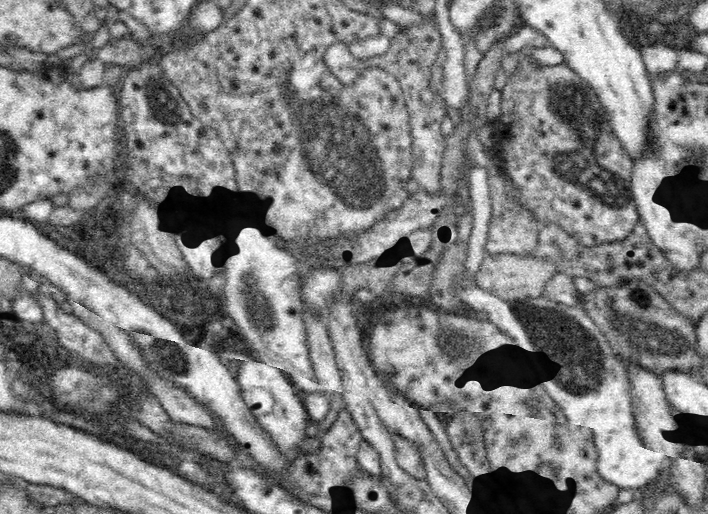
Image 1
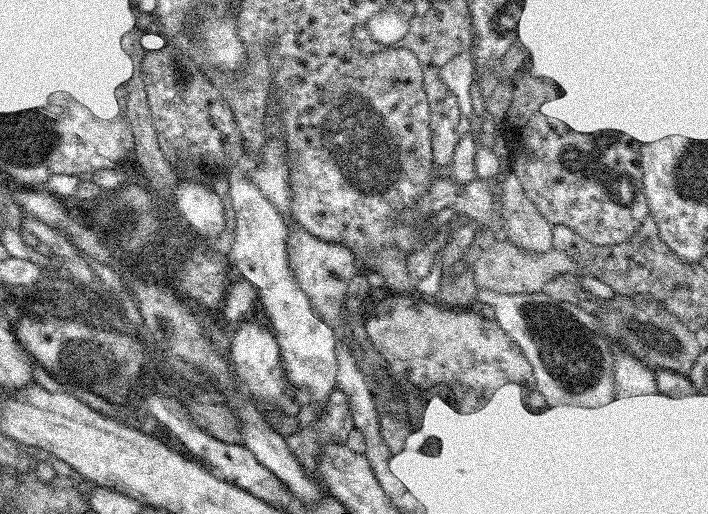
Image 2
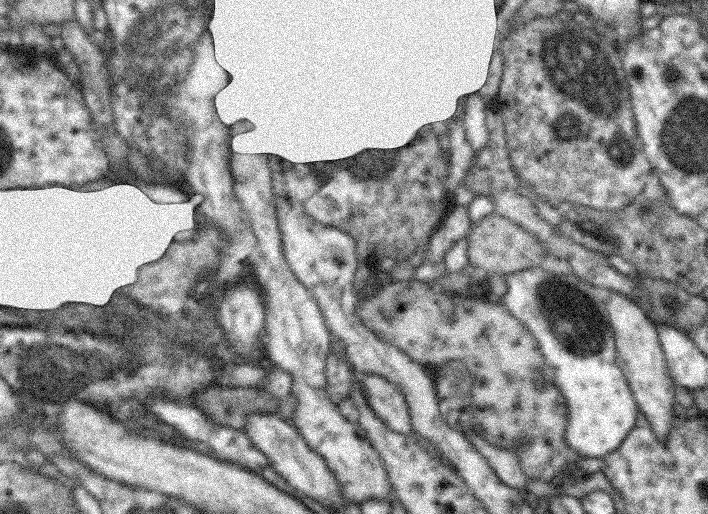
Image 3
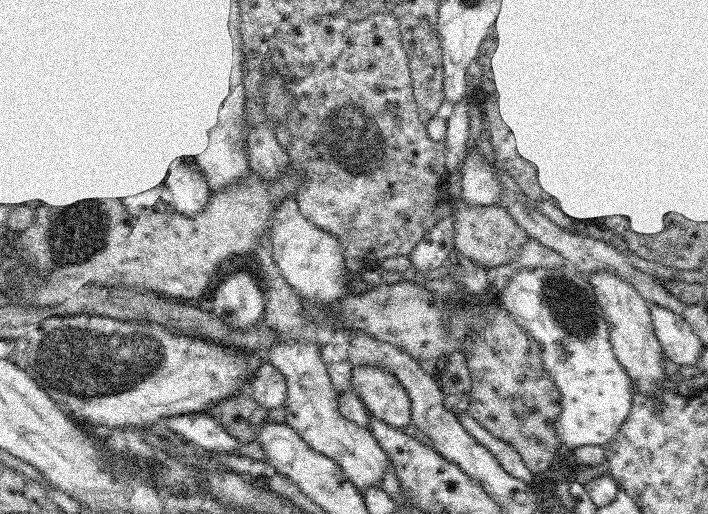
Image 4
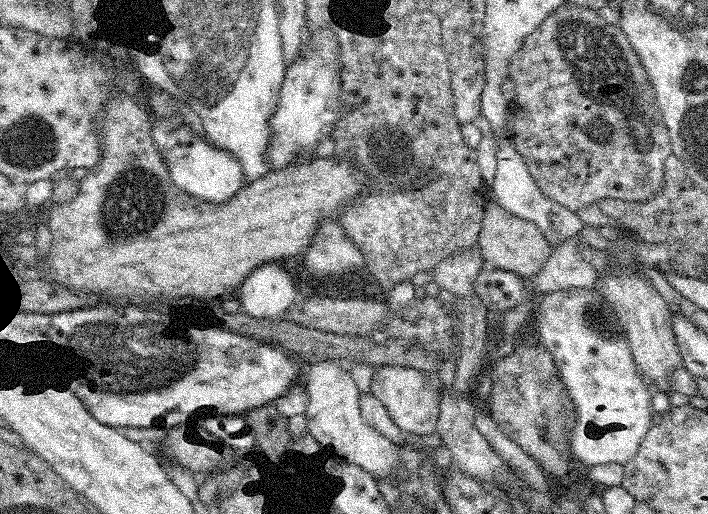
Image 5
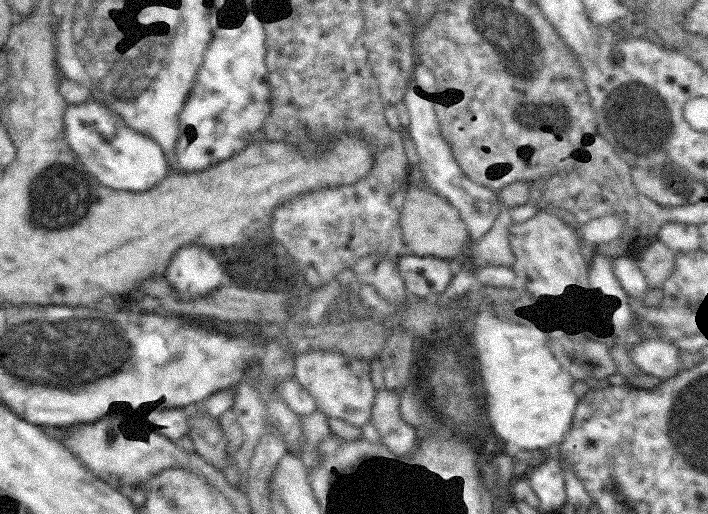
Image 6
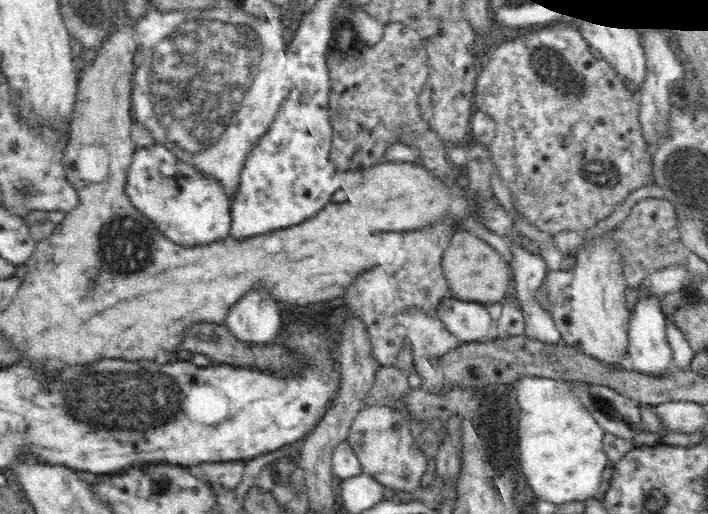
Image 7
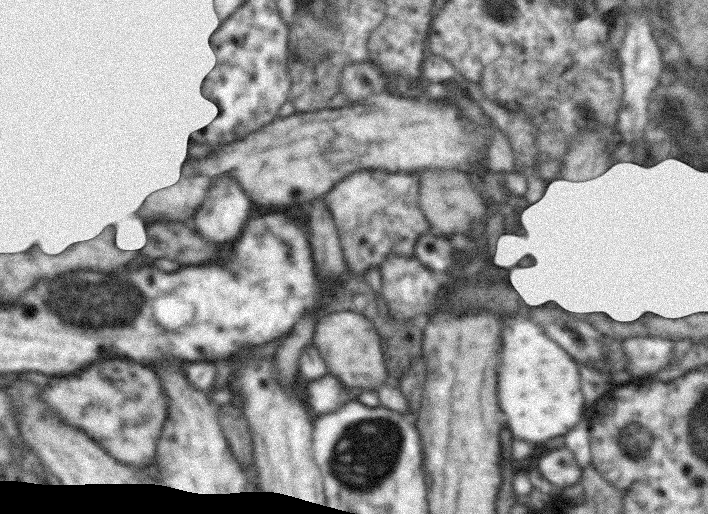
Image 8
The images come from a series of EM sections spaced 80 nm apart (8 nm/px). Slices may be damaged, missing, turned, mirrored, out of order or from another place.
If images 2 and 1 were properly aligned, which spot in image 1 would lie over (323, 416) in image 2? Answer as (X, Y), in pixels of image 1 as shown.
(332, 433)

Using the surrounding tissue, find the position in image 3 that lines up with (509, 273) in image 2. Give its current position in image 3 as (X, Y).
(513, 249)

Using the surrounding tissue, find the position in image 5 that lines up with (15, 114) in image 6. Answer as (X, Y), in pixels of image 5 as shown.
(93, 115)

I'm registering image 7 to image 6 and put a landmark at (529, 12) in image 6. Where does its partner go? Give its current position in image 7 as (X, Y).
(591, 66)

